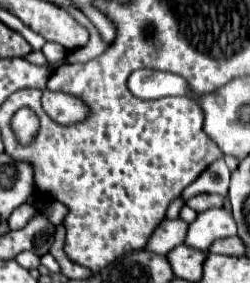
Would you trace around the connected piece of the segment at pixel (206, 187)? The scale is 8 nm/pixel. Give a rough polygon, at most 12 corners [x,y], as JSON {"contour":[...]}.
{"contour":[[217,159],[183,191],[183,199],[197,193],[229,189],[225,161]]}

